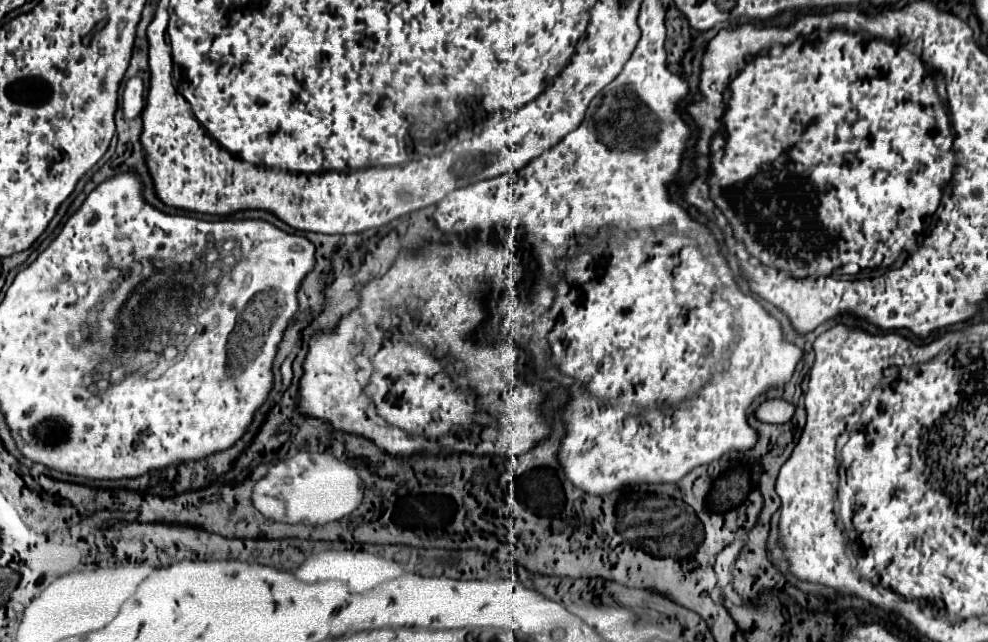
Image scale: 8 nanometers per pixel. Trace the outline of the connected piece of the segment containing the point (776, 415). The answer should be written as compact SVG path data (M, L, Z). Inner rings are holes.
M767 400L765 404L761 404L755 410L755 416L761 422L769 422L769 424L783 424L783 422L791 420L793 414L795 414L795 406L787 404L783 400Z

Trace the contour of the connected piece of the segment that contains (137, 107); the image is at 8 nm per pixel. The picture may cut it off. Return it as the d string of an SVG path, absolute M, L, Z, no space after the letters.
M129 78L123 90L122 109L125 118L133 119L139 116L144 108L144 82L141 78Z

